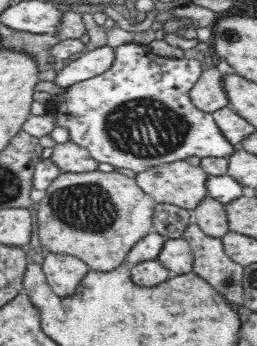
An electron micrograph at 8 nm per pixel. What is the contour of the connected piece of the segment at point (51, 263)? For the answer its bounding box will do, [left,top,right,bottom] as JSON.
[41,253,89,296]

